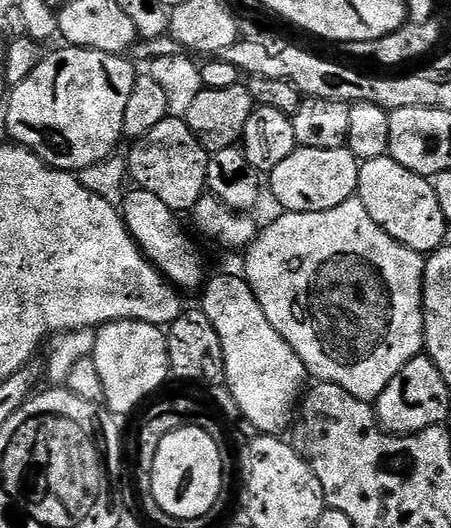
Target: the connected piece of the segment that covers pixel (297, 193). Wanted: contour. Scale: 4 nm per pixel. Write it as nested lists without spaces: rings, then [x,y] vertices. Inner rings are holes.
[[[298,147],[272,169],[272,197],[281,205],[281,210],[290,213],[330,211],[330,207],[338,207],[338,203],[346,203],[351,197],[357,196],[361,164],[360,158],[346,147],[331,151]]]

